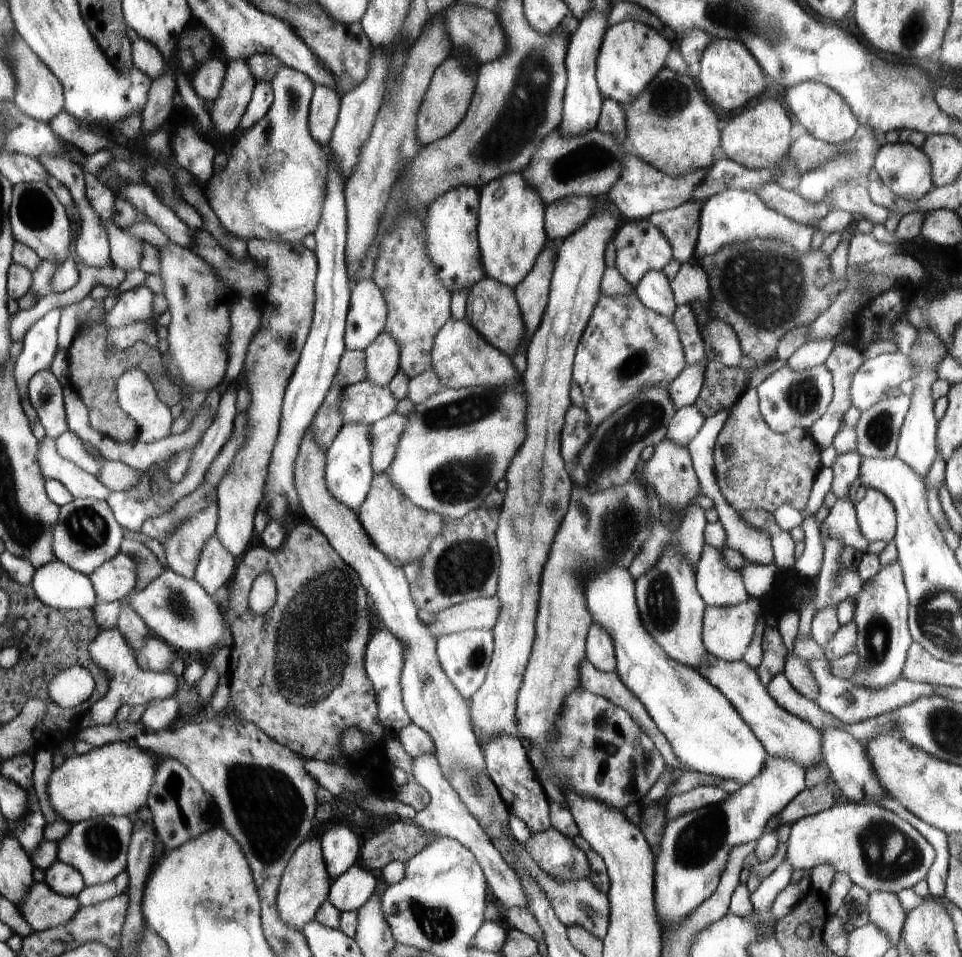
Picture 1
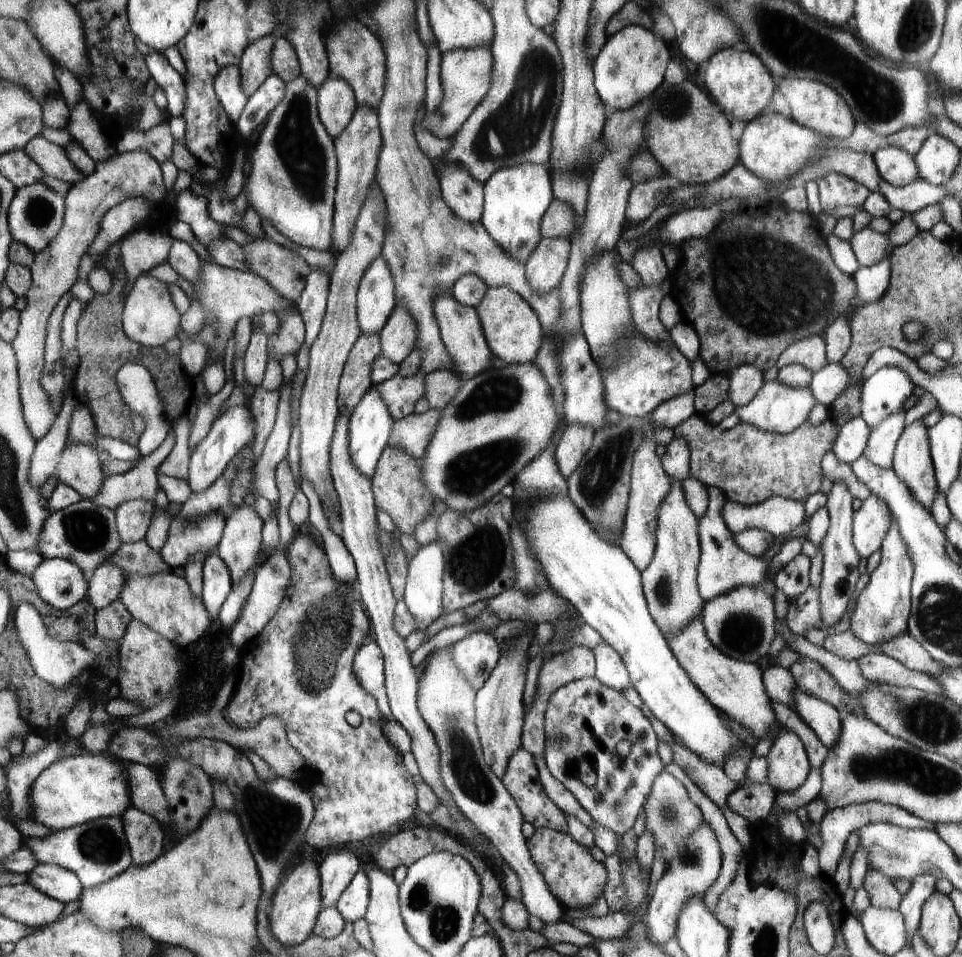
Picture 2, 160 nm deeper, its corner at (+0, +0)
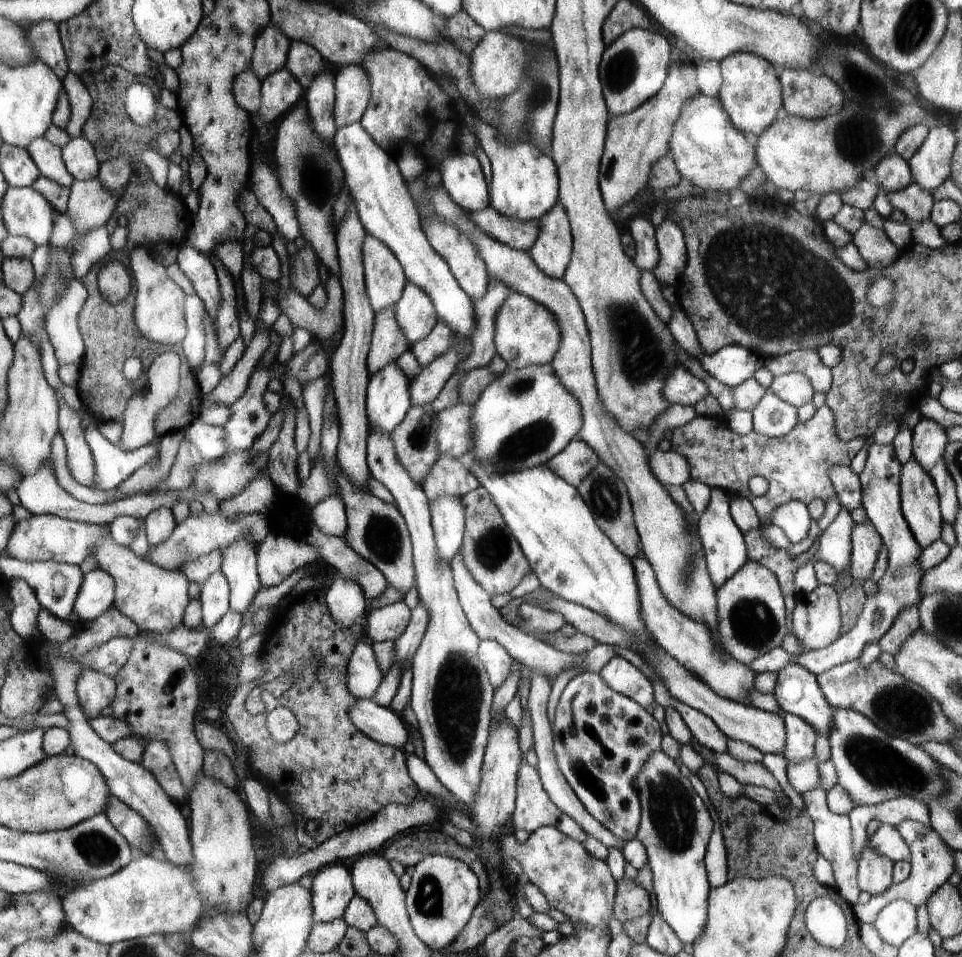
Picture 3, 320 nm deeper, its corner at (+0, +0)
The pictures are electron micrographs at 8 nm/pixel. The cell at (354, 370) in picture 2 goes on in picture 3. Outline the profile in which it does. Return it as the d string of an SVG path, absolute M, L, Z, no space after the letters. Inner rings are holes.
M384 310L378 312L374 316L374 325L370 338L370 349L368 350L368 358L366 358L366 368L371 375L378 370L382 370L384 366L394 363L398 356L401 356L410 348L408 340L404 340L406 336L402 334L402 330L396 324L394 318L394 310Z

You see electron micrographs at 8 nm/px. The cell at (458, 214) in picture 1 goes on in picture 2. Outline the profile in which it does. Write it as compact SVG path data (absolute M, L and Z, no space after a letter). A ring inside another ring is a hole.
M436 160L435 165L438 167L440 196L444 204L460 220L472 224L479 222L484 211L483 184L456 164L439 164Z

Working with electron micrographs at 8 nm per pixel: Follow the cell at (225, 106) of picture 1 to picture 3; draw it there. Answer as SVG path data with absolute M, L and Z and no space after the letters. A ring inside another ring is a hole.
M276 24L268 25L256 38L250 70L263 80L268 74L284 69L291 46L292 38L288 38L288 34L284 34Z

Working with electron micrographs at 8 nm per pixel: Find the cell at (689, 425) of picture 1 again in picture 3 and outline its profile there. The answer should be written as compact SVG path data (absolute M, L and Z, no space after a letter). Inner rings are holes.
M658 448L652 450L650 466L656 479L668 486L682 487L684 482L691 480L686 458L674 450L668 452L662 452Z

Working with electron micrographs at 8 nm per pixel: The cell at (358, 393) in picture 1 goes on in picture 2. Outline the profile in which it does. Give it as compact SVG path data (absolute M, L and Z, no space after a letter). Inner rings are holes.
M418 372L410 378L402 378L398 374L380 384L372 384L370 390L376 390L382 402L388 406L390 416L394 420L406 418L414 412L416 401L424 397L424 372Z

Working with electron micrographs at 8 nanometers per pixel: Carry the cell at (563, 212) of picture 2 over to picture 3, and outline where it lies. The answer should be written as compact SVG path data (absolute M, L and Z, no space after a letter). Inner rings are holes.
M491 206L478 212L466 211L470 220L480 226L480 230L488 236L492 236L498 242L502 242L515 250L529 252L542 230L542 220L530 222L514 222L502 214L496 214Z

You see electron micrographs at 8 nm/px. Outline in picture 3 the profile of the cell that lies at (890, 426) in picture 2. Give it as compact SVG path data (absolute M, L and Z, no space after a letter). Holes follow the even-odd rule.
M875 441L868 444L867 460L864 471L859 475L862 490L862 508L867 512L869 522L876 528L876 532L883 540L888 552L888 566L884 576L878 580L878 592L866 596L866 602L858 617L856 626L838 638L832 645L817 650L808 650L794 655L786 652L784 648L777 647L768 654L762 654L754 662L746 665L754 674L778 673L788 664L798 664L806 668L810 674L818 676L824 670L857 660L864 650L864 646L878 643L888 630L892 629L899 615L910 606L919 605L924 572L918 568L918 556L922 552L914 532L908 525L907 519L902 516L900 503L900 462L894 454L892 444L879 444Z

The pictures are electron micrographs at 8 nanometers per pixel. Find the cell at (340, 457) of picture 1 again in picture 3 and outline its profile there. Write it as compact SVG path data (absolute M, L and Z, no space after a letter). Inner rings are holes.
M394 363L384 366L382 370L378 370L370 376L365 399L369 430L390 434L394 428L400 425L400 422L404 420L404 416L406 416L412 406L410 404L410 394L408 394L410 381Z

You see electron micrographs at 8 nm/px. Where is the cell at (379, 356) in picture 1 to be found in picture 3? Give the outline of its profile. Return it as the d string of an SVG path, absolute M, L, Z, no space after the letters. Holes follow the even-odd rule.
M407 282L403 297L394 308L396 324L410 345L427 338L438 325L438 316L431 298L412 282Z

